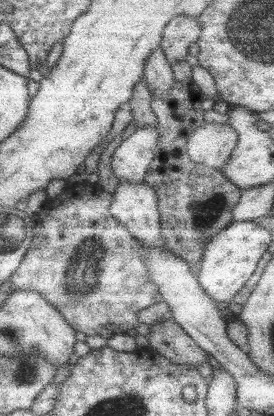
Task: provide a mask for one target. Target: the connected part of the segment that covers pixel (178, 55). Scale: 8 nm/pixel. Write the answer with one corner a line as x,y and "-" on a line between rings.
174,16
163,27
161,32
160,50
168,64
185,60
188,46
194,43
200,34
200,24
196,18

